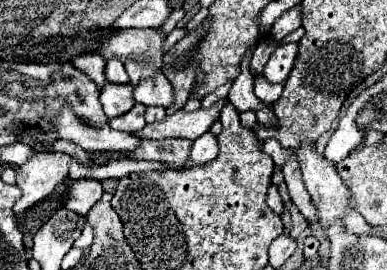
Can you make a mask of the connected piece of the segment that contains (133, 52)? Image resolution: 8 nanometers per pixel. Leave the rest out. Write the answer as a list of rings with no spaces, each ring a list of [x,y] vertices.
[[[155,28],[147,30],[121,30],[115,32],[109,40],[97,48],[97,54],[103,58],[119,58],[131,78],[131,84],[137,86],[139,80],[151,78],[163,68],[163,40]]]

